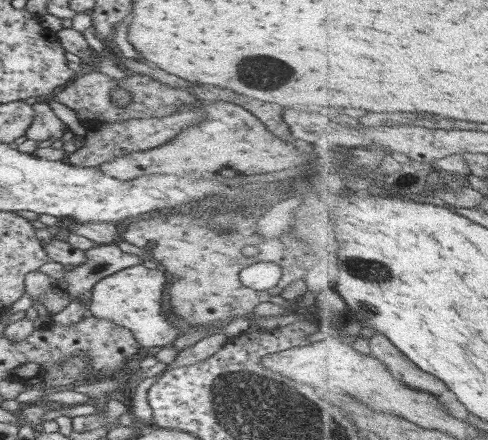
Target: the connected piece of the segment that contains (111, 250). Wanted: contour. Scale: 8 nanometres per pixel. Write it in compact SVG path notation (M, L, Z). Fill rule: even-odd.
M115 243L96 245L93 249L87 250L85 254L85 263L79 267L73 267L72 270L65 271L62 265L48 260L37 271L48 275L54 282L66 281L68 296L80 298L88 303L92 287L100 282L100 279L126 267L143 263L140 256L122 253Z

